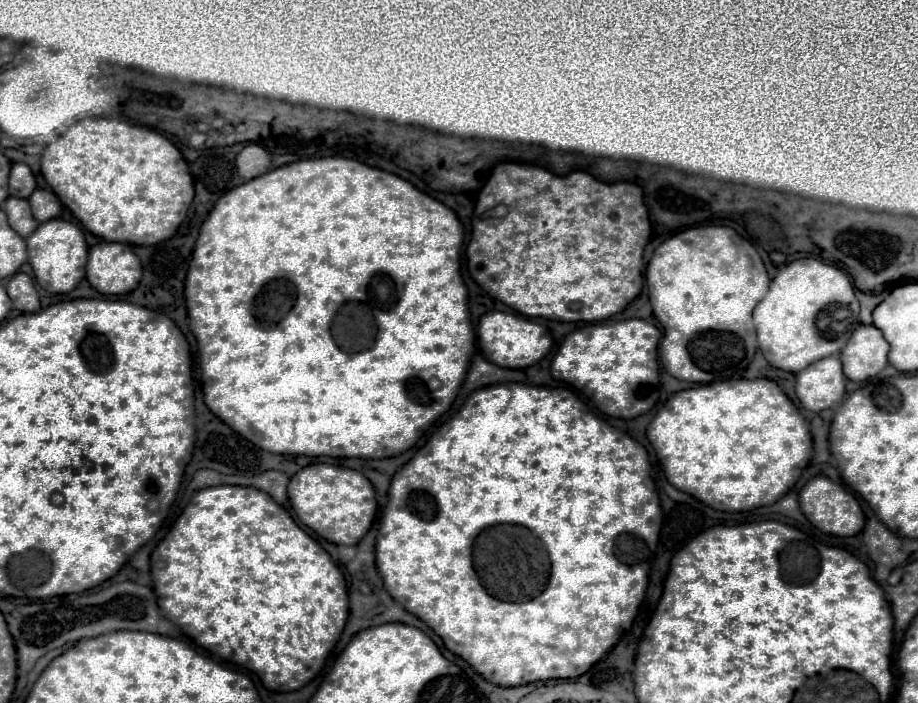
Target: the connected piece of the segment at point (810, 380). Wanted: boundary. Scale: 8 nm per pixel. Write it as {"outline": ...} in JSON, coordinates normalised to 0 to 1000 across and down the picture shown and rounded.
{"outline":[[[914,508],[892,511],[870,528],[866,556],[879,585],[897,585],[916,573],[920,562],[920,531]]]}

